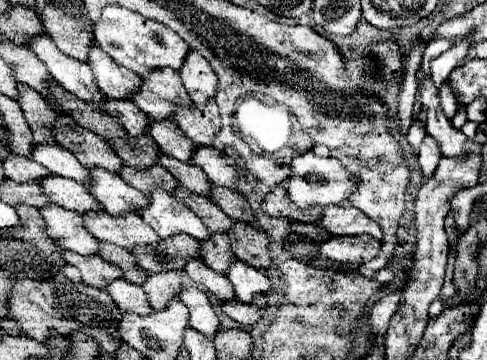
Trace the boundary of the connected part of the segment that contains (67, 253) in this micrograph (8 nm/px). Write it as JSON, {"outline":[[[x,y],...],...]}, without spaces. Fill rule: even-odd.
{"outline":[[[63,250],[63,258],[67,258],[69,264],[77,266],[81,270],[81,276],[85,280],[85,284],[105,290],[109,282],[123,278],[121,268],[105,262],[103,258],[83,258],[81,254],[75,254],[71,250]]]}

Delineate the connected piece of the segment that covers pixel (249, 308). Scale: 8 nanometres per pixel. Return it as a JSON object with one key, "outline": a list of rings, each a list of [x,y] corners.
{"outline":[[[255,296],[255,302],[253,304],[241,304],[241,302],[225,302],[221,306],[221,310],[237,320],[239,324],[255,324],[261,316],[263,316],[263,310],[267,308],[267,300],[265,296]]]}

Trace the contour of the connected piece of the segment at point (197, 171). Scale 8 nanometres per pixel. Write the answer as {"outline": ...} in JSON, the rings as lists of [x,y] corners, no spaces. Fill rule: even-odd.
{"outline":[[[165,154],[159,156],[159,166],[169,170],[179,180],[179,184],[183,184],[193,194],[203,194],[203,196],[211,194],[211,184],[207,180],[207,174],[199,166],[179,162],[179,160],[165,156]]]}

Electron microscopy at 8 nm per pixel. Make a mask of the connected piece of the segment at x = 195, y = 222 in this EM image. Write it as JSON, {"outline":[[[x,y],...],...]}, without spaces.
{"outline":[[[155,190],[149,196],[151,210],[143,214],[143,220],[161,236],[169,238],[173,234],[189,234],[195,240],[209,240],[209,228],[181,202],[177,202],[165,190]]]}

